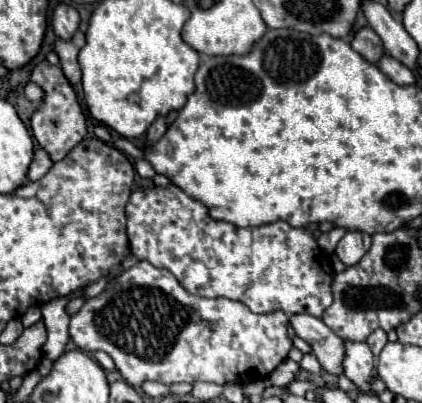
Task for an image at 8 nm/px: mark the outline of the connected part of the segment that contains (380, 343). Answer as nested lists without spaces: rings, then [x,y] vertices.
[[[375,329],[375,331],[369,335],[369,339],[367,339],[367,345],[371,347],[371,351],[373,351],[375,357],[383,351],[385,343],[387,343],[387,333],[385,333],[383,329]]]

